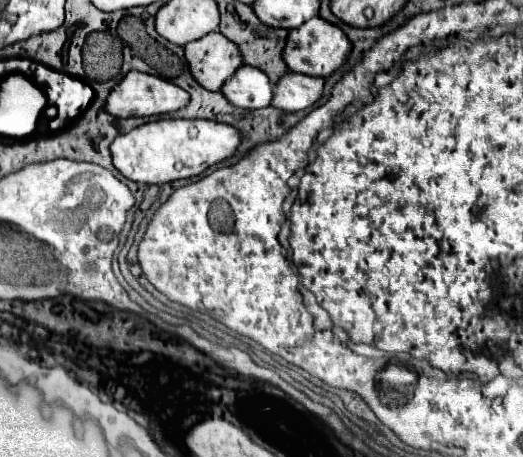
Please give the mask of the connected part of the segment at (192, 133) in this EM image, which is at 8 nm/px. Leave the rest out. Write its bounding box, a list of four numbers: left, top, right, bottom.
[110,119,240,185]

